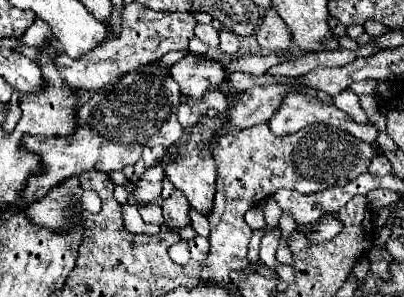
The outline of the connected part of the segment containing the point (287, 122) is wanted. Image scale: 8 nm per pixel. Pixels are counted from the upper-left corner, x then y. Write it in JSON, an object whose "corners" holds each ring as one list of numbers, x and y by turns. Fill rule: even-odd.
{"corners":[[307,94,287,96,285,104,281,104,281,112,275,112,267,124,269,124,273,134,287,136,287,134,293,134,293,132,297,132,297,130,301,130,313,122,339,126,341,130,345,130,345,132,353,134,355,138,371,144,373,148,379,148,375,126,357,124,343,110,335,108,333,104,311,98]]}

